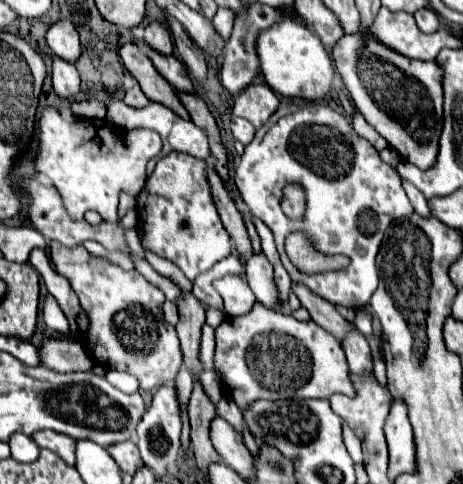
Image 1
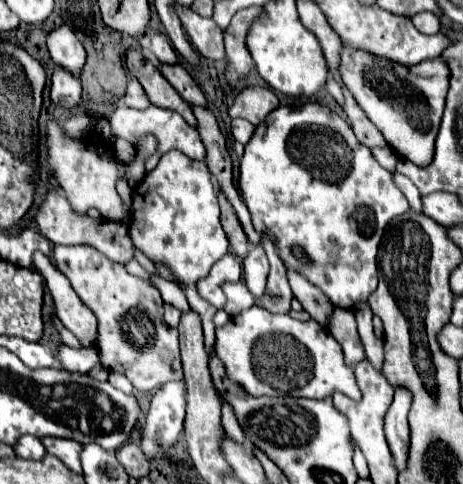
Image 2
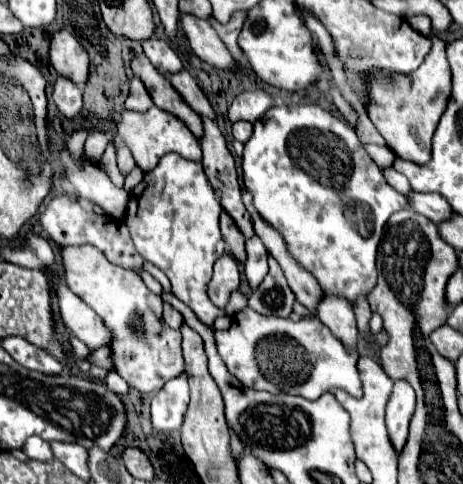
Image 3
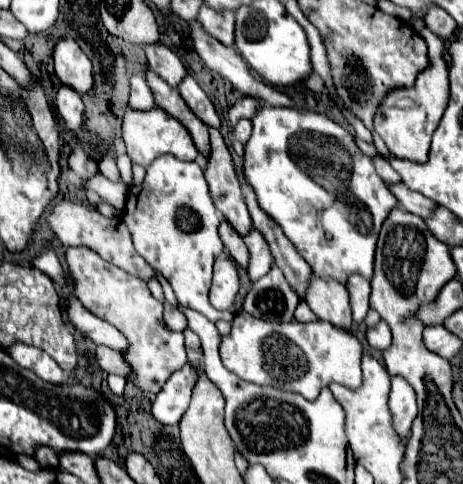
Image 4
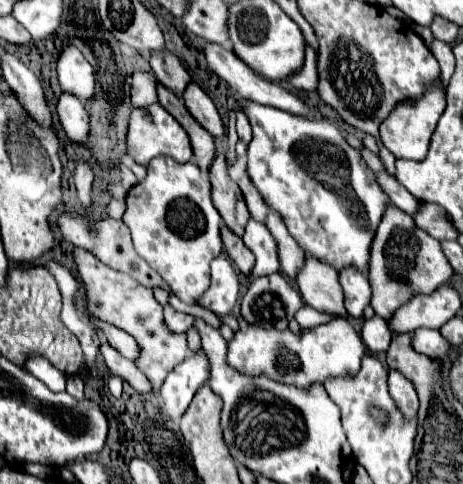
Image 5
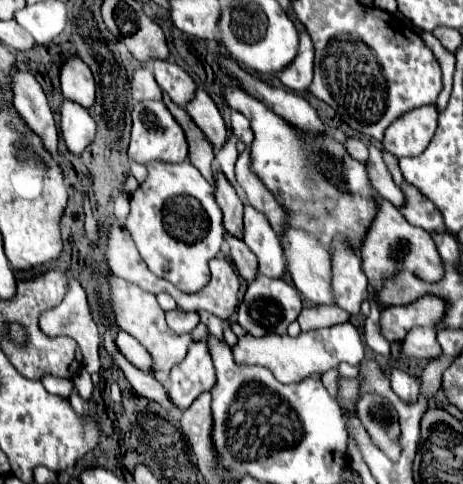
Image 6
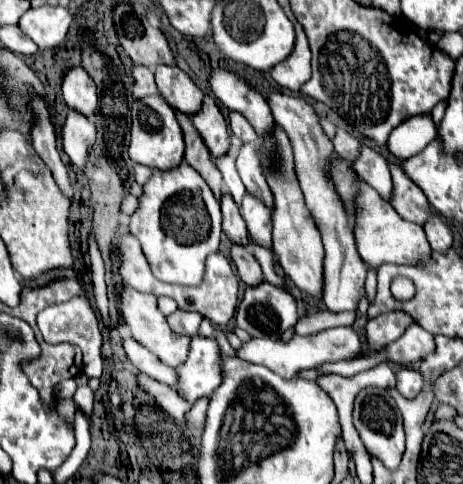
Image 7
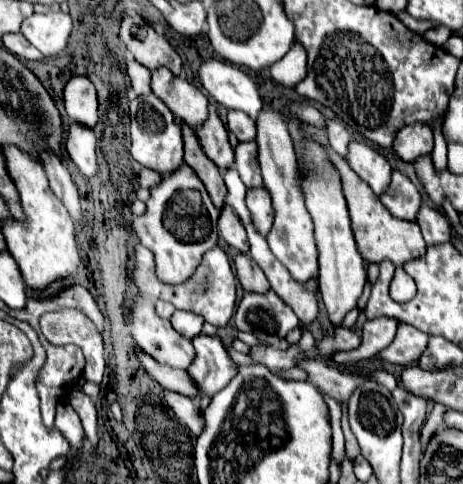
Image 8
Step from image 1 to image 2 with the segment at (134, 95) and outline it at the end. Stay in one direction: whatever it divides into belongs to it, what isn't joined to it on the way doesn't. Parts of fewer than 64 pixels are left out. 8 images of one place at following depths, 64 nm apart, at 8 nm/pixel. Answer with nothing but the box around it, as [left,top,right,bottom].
[124,78,150,108]

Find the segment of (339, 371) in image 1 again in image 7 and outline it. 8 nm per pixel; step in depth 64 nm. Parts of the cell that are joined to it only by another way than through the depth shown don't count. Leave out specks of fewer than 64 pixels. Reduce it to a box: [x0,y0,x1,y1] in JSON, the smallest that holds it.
[236,326,360,380]

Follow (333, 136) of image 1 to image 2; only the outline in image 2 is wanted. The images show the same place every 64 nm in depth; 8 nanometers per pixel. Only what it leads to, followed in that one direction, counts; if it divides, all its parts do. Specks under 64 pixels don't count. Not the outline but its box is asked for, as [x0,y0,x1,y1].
[238,102,410,308]

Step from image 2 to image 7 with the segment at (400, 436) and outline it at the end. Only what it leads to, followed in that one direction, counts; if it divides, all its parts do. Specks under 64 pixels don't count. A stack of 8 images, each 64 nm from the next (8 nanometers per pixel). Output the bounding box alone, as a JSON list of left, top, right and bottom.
[396,368,422,398]

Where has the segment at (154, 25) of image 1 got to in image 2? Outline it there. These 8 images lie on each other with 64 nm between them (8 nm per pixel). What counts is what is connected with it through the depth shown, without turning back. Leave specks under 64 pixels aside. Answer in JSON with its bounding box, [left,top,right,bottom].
[140,32,178,64]

